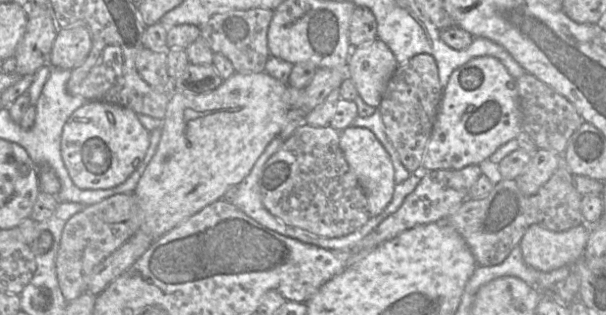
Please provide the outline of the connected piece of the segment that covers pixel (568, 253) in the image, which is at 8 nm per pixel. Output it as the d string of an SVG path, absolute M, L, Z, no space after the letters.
M583 222L565 231L551 231L541 225L532 224L522 236L519 246L524 262L530 267L551 272L563 266L572 266L583 256L590 233L590 226Z

